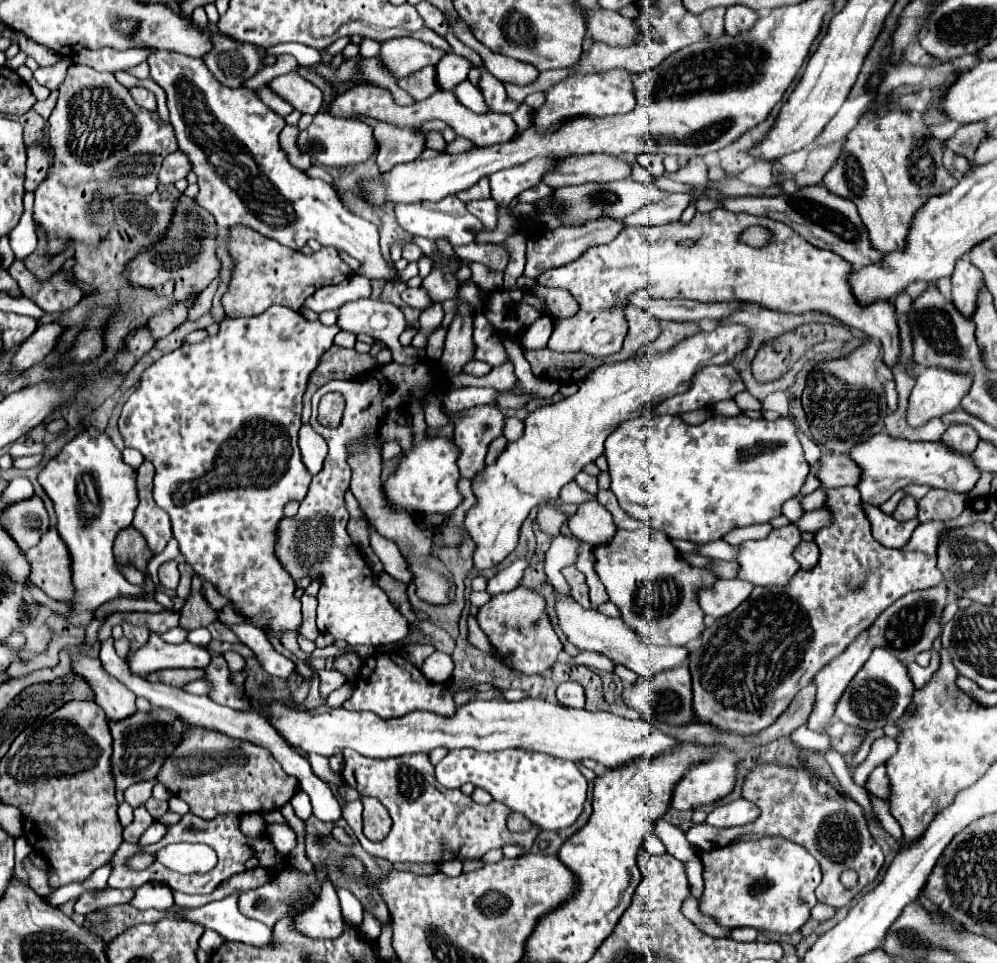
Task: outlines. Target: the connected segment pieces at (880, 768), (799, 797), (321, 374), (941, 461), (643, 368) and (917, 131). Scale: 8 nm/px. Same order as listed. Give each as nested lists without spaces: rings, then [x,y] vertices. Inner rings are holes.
[[[877,765],[873,769],[869,783],[867,783],[867,789],[881,799],[889,797],[889,779],[887,779],[887,773],[885,773],[885,765]]]
[[[757,765],[743,783],[743,797],[759,805],[761,817],[751,825],[715,829],[707,823],[699,823],[687,831],[687,841],[699,851],[711,851],[715,847],[725,847],[733,839],[743,835],[769,835],[785,837],[803,845],[817,861],[822,870],[822,881],[815,894],[818,902],[826,903],[839,909],[849,904],[860,891],[877,875],[884,865],[885,856],[871,835],[861,807],[853,799],[841,797],[829,783],[817,779],[805,769],[779,767],[779,765]],[[845,869],[853,869],[858,875],[858,883],[853,888],[846,888],[840,882]]]
[[[333,345],[321,359],[315,371],[309,377],[309,387],[303,395],[303,423],[309,423],[311,417],[311,397],[317,389],[333,379],[351,379],[359,373],[369,373],[377,367],[375,357],[369,353],[357,353],[355,349],[343,349]]]
[[[879,433],[849,451],[849,457],[861,469],[861,479],[857,489],[861,493],[861,501],[879,507],[885,503],[895,491],[907,485],[925,485],[953,491],[953,493],[971,493],[979,479],[979,471],[971,465],[969,457],[955,457],[955,453],[947,453],[943,443],[915,443],[907,439],[893,439],[885,433]]]
[[[719,325],[713,331],[703,331],[697,333],[695,337],[685,339],[683,343],[677,345],[677,349],[671,349],[669,353],[661,353],[655,357],[633,357],[623,363],[613,363],[613,365],[601,365],[579,385],[579,391],[571,397],[561,399],[559,403],[545,405],[535,409],[527,419],[525,419],[525,433],[519,441],[509,443],[507,449],[499,455],[499,459],[485,467],[479,477],[473,481],[473,491],[477,495],[477,505],[467,513],[465,517],[465,527],[471,535],[471,539],[477,543],[475,549],[475,569],[485,571],[489,567],[499,565],[515,547],[519,541],[519,529],[521,523],[527,519],[527,513],[535,507],[545,503],[547,499],[559,497],[559,491],[563,485],[573,481],[573,477],[587,465],[593,463],[601,453],[603,453],[603,443],[605,437],[615,429],[619,423],[627,419],[641,417],[649,405],[659,405],[659,401],[665,401],[667,397],[679,395],[689,389],[693,373],[707,365],[723,365],[733,361],[737,353],[741,353],[751,339],[751,331],[745,325]]]
[[[889,111],[887,121],[867,113],[849,133],[841,157],[823,177],[821,185],[843,199],[855,203],[867,231],[871,247],[889,253],[905,249],[913,215],[929,197],[943,195],[957,185],[943,167],[943,143],[935,141],[923,117],[911,117],[903,111]]]

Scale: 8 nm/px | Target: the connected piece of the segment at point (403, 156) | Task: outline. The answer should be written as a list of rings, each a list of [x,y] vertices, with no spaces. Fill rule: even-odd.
[[[361,117],[359,121],[367,123],[373,129],[373,137],[377,141],[379,173],[387,173],[399,163],[415,161],[425,149],[423,135],[413,129],[395,127],[391,123],[375,121],[371,117]]]

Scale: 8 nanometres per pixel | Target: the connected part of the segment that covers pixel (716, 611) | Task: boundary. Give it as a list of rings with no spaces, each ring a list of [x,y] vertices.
[[[739,579],[715,581],[715,585],[701,587],[697,591],[699,605],[705,611],[705,615],[711,615],[717,619],[731,613],[735,607],[739,607],[749,597],[751,589],[753,589],[751,583],[739,581]]]

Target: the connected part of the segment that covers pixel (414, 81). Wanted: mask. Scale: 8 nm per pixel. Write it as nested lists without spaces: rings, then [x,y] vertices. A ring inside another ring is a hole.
[[[423,67],[403,79],[397,81],[401,89],[405,89],[415,101],[427,99],[431,93],[435,93],[439,87],[435,85],[435,67]]]

